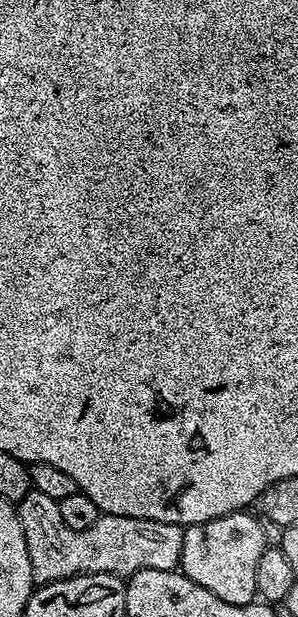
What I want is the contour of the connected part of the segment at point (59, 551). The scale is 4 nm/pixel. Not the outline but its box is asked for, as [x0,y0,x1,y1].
[18,490,185,584]

